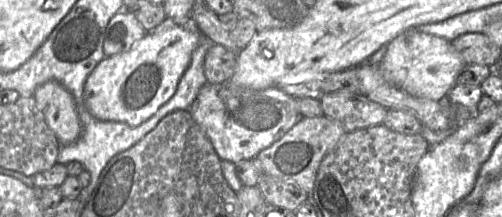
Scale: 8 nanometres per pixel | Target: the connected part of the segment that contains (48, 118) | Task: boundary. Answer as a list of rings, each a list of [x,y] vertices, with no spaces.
[[[47,81],[33,94],[38,109],[61,146],[75,142],[81,133],[81,123],[72,94],[59,82]]]

